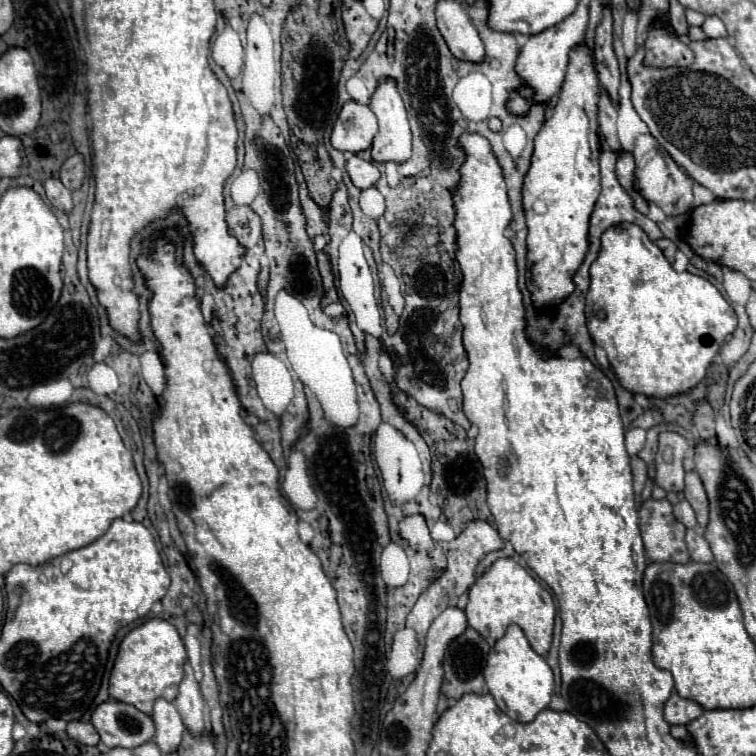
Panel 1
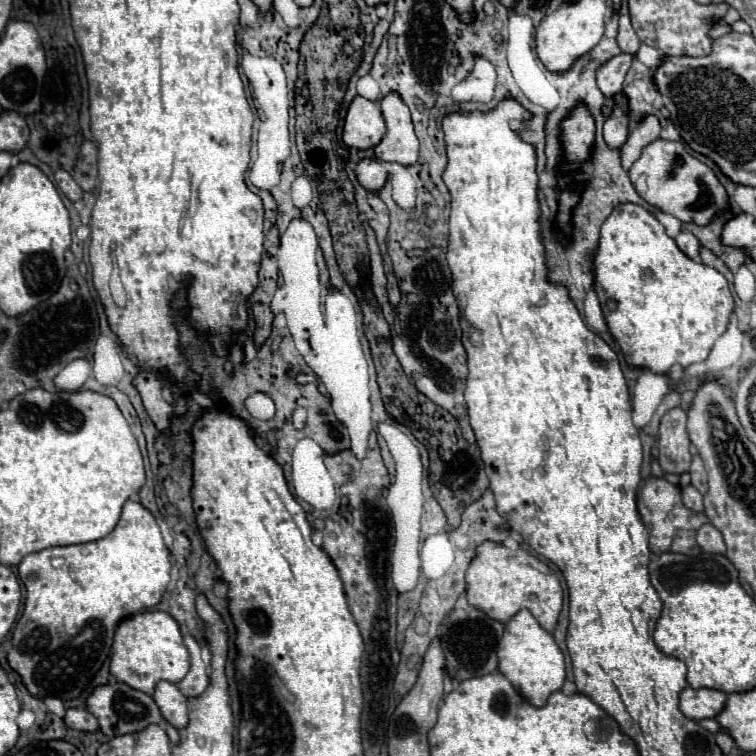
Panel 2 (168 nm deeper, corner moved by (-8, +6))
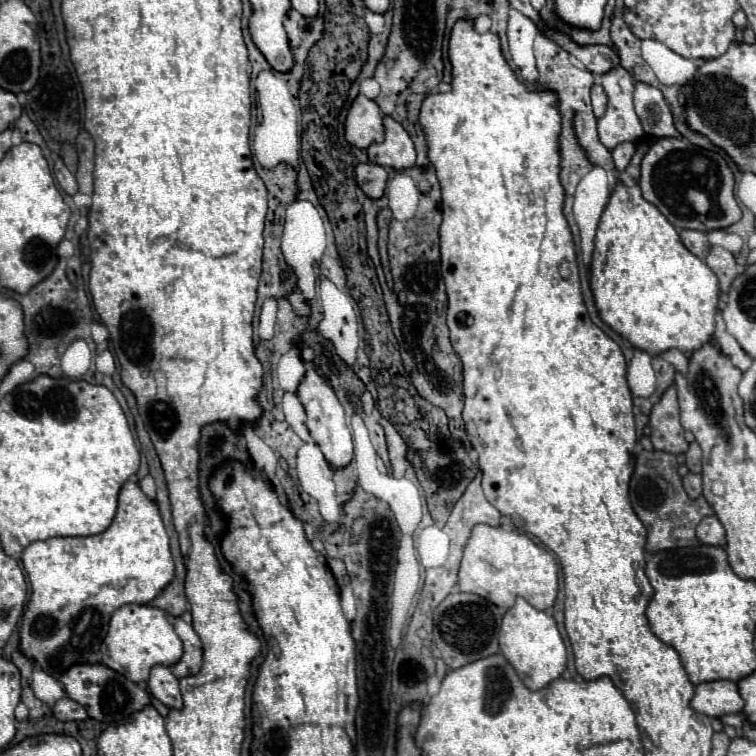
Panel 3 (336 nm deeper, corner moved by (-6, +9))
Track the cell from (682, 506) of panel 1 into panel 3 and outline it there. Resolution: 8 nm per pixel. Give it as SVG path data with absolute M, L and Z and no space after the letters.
M688 473L682 481L684 481L684 489L686 489L690 499L698 499L702 495L702 479L700 479L700 475Z

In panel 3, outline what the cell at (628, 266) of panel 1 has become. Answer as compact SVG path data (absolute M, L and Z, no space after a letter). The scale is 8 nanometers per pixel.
M618 183L610 195L596 229L590 287L600 319L616 333L626 337L636 349L650 355L662 355L670 349L694 353L696 349L702 349L714 335L716 311L720 303L720 285L716 273L706 265L704 259L692 255L682 245L676 229L654 205L642 197L638 185L626 187L624 183Z

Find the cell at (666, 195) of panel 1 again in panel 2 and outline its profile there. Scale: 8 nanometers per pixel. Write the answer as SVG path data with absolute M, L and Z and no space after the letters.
M656 140L648 144L628 174L636 192L650 206L678 218L680 222L708 226L716 214L730 212L728 192L720 184L716 172L692 154L688 154L682 142Z

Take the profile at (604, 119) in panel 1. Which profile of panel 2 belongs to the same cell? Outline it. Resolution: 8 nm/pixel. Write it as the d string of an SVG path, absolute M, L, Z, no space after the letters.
M618 54L618 56L612 56L608 62L604 62L604 64L596 70L598 88L600 88L608 98L622 90L622 82L624 82L624 76L626 76L630 64L632 64L632 56L628 56L628 54Z

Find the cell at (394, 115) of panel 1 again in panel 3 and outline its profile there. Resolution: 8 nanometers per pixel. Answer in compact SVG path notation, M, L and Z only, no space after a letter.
M384 115L386 137L382 143L374 143L368 147L368 157L372 163L392 169L408 169L416 163L416 151L406 129L394 121L390 115Z

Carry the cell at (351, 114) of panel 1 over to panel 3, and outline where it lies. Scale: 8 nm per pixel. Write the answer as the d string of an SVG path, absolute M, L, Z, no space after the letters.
M364 95L354 99L346 117L346 141L360 149L384 141L383 116L372 99Z

